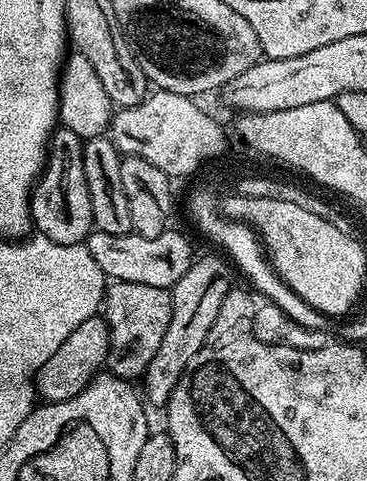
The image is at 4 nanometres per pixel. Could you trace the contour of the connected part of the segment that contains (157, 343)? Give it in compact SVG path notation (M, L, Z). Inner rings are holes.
M113 281L108 284L102 308L110 341L106 368L116 377L142 378L153 355L157 355L157 347L161 347L161 339L165 339L165 331L172 318L170 290L141 283Z

